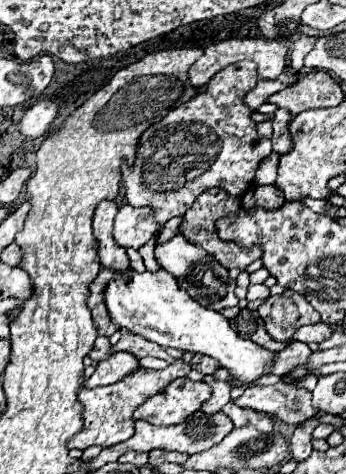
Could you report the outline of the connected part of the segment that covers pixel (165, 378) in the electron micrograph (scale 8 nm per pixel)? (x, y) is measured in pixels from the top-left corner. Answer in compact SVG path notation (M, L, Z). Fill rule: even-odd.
M174 359L174 363L170 363L166 369L154 371L154 369L140 369L136 371L136 375L128 375L128 379L120 379L120 383L114 385L106 385L106 387L96 387L96 389L80 389L78 393L78 401L84 405L82 417L84 417L84 429L72 437L72 441L68 441L70 449L86 449L92 445L100 445L100 447L110 447L116 443L122 443L126 439L132 437L134 433L134 419L132 413L136 411L136 407L140 403L144 403L144 399L160 393L164 389L166 383L170 383L176 377L186 377L190 371L188 363L182 359Z

